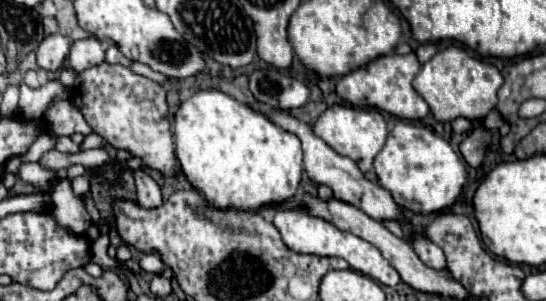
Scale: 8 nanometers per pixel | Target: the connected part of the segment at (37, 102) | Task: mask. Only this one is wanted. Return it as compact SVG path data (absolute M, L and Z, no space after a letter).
M50 80L44 86L40 86L38 90L32 90L26 84L20 84L18 116L22 120L38 120L38 118L42 118L48 102L52 98L56 98L56 96L68 98L68 90L58 80Z

